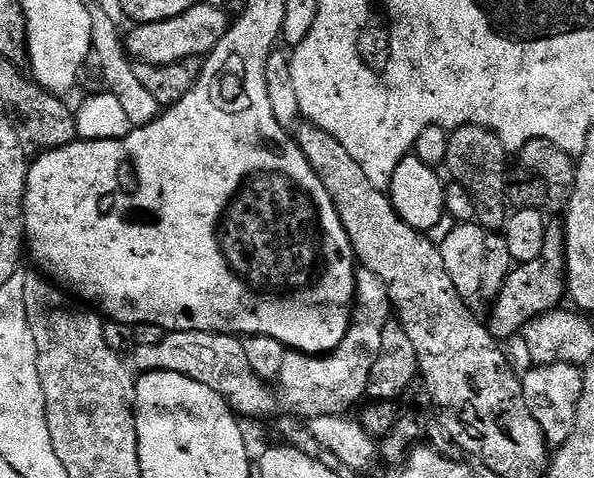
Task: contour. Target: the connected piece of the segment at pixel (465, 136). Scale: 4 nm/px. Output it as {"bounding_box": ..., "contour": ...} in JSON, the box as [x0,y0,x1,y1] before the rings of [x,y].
{"bounding_box":[444,126,511,231],"contour":[[[461,126],[452,131],[447,144],[447,156],[444,169],[449,169],[449,178],[459,183],[467,192],[471,192],[471,200],[475,200],[477,222],[484,226],[486,231],[504,231],[505,224],[511,213],[507,205],[507,195],[511,181],[509,174],[510,151],[505,149],[503,140],[495,132],[482,126]]]}

